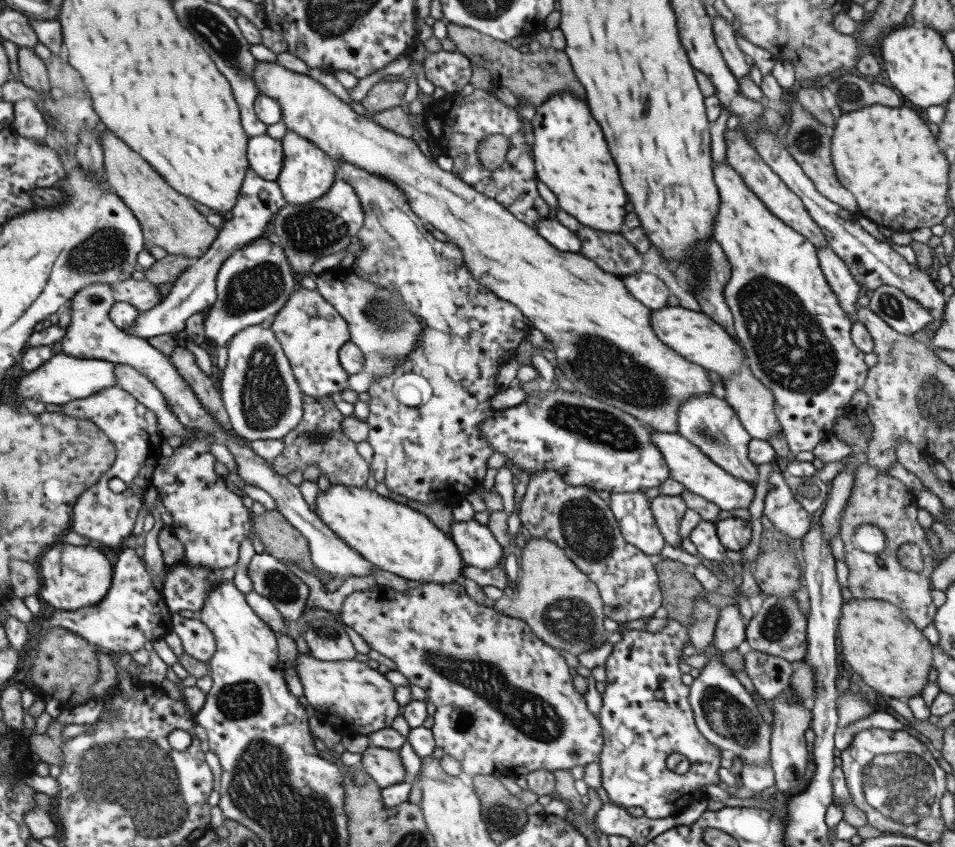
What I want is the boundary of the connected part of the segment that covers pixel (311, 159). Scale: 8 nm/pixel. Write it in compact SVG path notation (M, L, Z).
M287 131L280 142L283 161L281 162L281 171L279 171L275 182L285 202L288 204L304 204L323 196L334 182L334 171L330 158L315 147L313 143L299 137L293 131Z

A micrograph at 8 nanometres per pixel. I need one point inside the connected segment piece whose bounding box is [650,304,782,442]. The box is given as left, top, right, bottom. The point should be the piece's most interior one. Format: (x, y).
(693, 335)

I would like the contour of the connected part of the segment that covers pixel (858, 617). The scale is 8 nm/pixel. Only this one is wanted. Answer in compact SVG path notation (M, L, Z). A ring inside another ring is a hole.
M879 600L843 601L837 632L845 662L873 691L900 700L920 695L932 667L932 646L898 607Z

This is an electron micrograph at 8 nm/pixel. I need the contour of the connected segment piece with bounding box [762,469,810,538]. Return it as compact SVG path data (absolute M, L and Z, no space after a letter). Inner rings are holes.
M772 469L769 489L765 494L762 514L781 534L789 538L802 538L810 529L808 512L794 499L783 479L785 474Z

